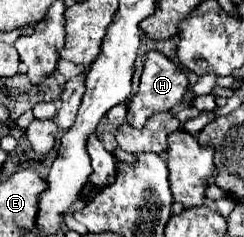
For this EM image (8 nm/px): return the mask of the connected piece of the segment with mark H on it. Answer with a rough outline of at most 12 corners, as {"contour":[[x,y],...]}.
{"contour":[[161,52],[145,56],[139,92],[127,122],[143,128],[171,110],[187,92],[181,66]]}

